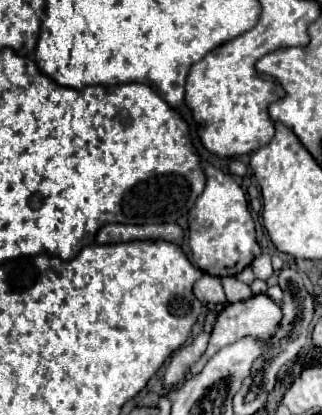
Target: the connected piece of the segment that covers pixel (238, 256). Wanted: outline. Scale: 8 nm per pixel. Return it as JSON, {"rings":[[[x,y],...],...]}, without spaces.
{"rings":[[[202,162],[206,170],[206,188],[198,196],[196,204],[188,214],[188,230],[190,230],[190,248],[196,266],[212,276],[236,276],[246,266],[252,264],[254,258],[260,256],[260,244],[256,240],[256,226],[252,220],[252,212],[242,188],[232,180],[230,174],[214,168],[208,162]]]}

